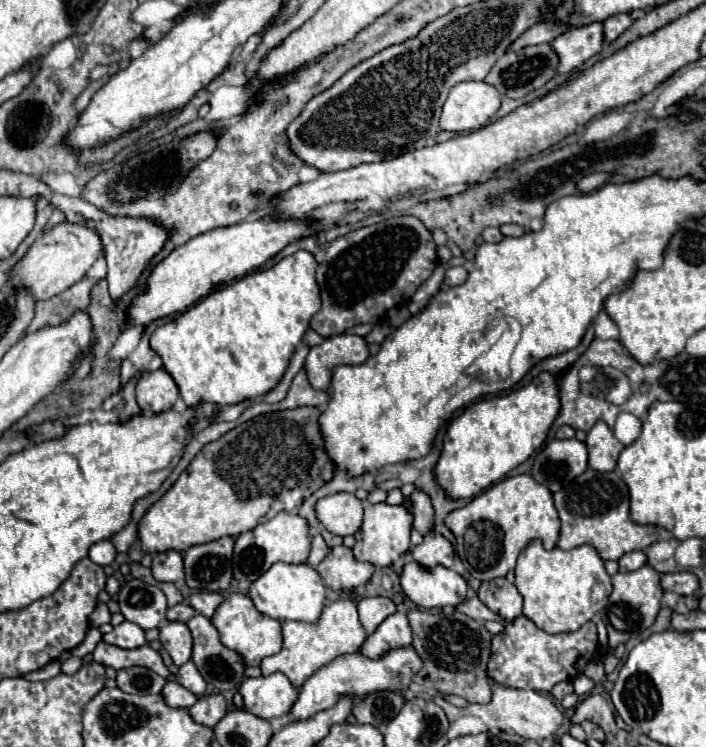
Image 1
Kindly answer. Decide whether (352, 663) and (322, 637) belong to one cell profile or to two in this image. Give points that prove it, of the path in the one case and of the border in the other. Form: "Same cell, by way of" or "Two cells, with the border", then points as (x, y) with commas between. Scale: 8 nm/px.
Two cells, with the border (300, 687), (304, 685), (304, 682), (310, 676), (313, 676), (320, 668), (329, 664), (332, 660), (360, 651)

